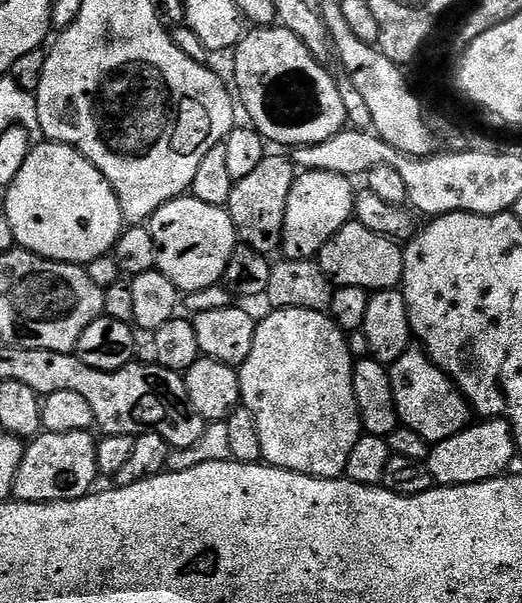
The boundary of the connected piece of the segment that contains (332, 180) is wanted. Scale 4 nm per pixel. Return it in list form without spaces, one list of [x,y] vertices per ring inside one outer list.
[[[305,169],[294,178],[287,197],[283,239],[297,251],[320,252],[324,243],[355,215],[354,180],[340,171]]]

